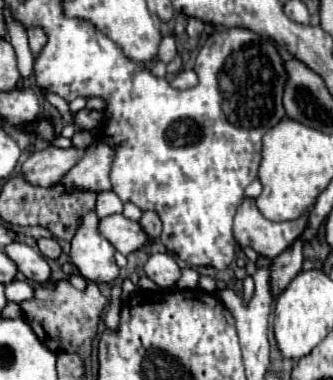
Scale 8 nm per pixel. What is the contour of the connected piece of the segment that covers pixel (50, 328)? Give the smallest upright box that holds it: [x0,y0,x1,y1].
[21,281,109,359]

